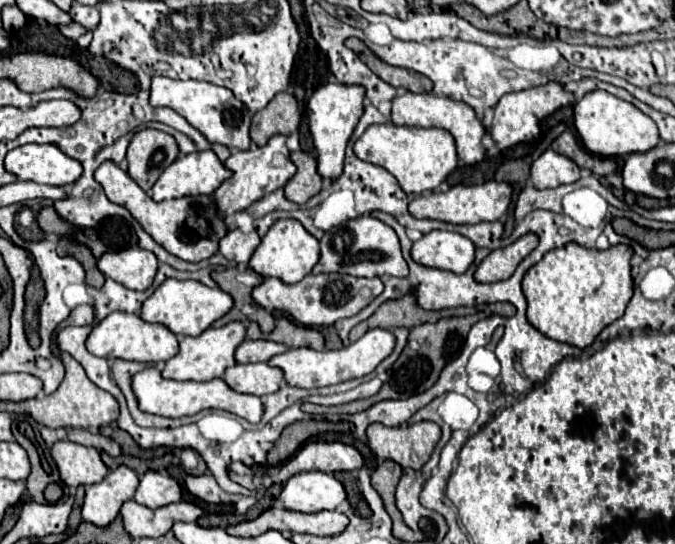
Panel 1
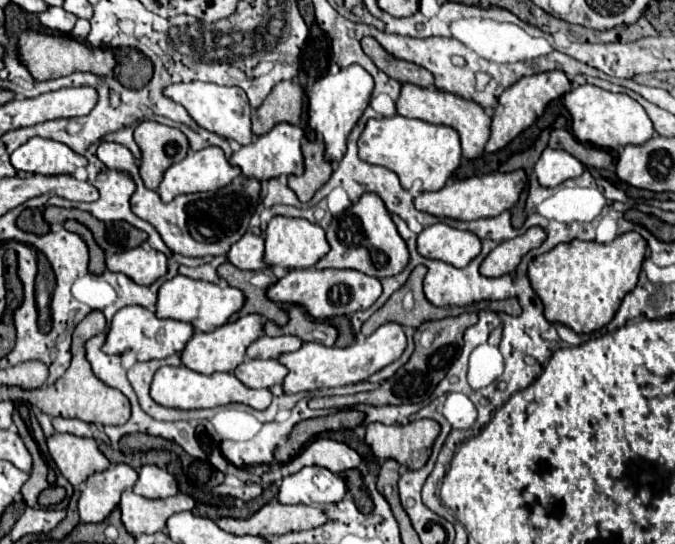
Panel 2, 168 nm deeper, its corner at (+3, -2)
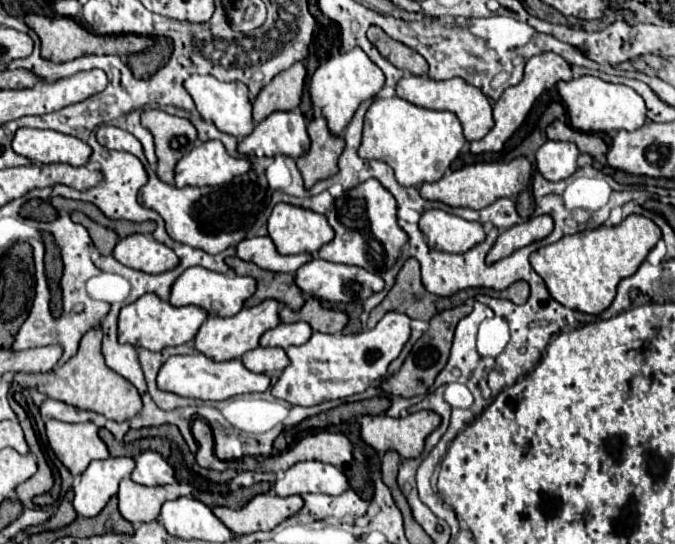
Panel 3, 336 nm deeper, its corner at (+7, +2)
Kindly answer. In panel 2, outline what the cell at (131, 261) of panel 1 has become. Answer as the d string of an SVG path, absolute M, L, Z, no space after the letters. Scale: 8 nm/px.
M138 245L134 249L108 257L106 265L110 271L120 271L128 275L138 285L152 285L156 279L166 275L168 257L148 245Z

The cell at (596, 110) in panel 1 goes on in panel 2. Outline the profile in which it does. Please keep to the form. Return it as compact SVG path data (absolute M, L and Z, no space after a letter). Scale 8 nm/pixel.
M580 85L564 95L564 105L572 117L572 133L580 143L602 149L620 149L624 145L642 145L654 133L644 107L626 93L610 93L596 85Z

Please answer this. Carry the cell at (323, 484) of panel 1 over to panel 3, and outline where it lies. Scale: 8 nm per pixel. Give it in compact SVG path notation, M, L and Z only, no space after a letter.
M304 461L286 469L282 479L276 479L276 493L280 497L304 495L304 493L324 493L340 495L348 489L346 475L334 465L320 461Z

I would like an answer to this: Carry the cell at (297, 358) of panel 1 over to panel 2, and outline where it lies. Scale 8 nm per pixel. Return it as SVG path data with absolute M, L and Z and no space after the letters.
M384 323L380 325L366 341L354 343L350 347L326 347L322 343L304 343L298 351L280 355L280 363L288 367L288 375L282 383L286 395L314 391L314 389L328 389L328 387L342 387L366 381L376 371L384 369L386 365L394 363L406 349L406 335L402 325L398 323Z

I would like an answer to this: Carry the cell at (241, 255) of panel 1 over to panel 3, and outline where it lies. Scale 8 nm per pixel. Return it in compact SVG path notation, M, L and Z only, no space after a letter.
M270 237L242 239L236 245L236 257L256 263L260 269L282 273L294 273L302 263L312 259L312 255L280 255Z

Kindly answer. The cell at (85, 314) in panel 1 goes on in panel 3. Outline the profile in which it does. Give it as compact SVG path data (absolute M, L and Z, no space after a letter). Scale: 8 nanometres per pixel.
M92 327L80 339L78 353L72 359L68 359L62 367L54 367L52 371L40 373L40 375L34 375L34 377L18 373L14 377L14 383L28 389L28 387L32 387L32 381L34 381L34 387L40 389L40 393L44 393L46 397L64 401L64 403L78 407L78 409L100 413L100 415L104 415L106 419L112 419L112 421L132 419L142 409L140 395L138 395L138 391L134 389L132 383L126 383L126 379L122 379L120 375L114 375L114 371L110 371L106 367L102 353L100 353L100 343L102 343L102 329Z

